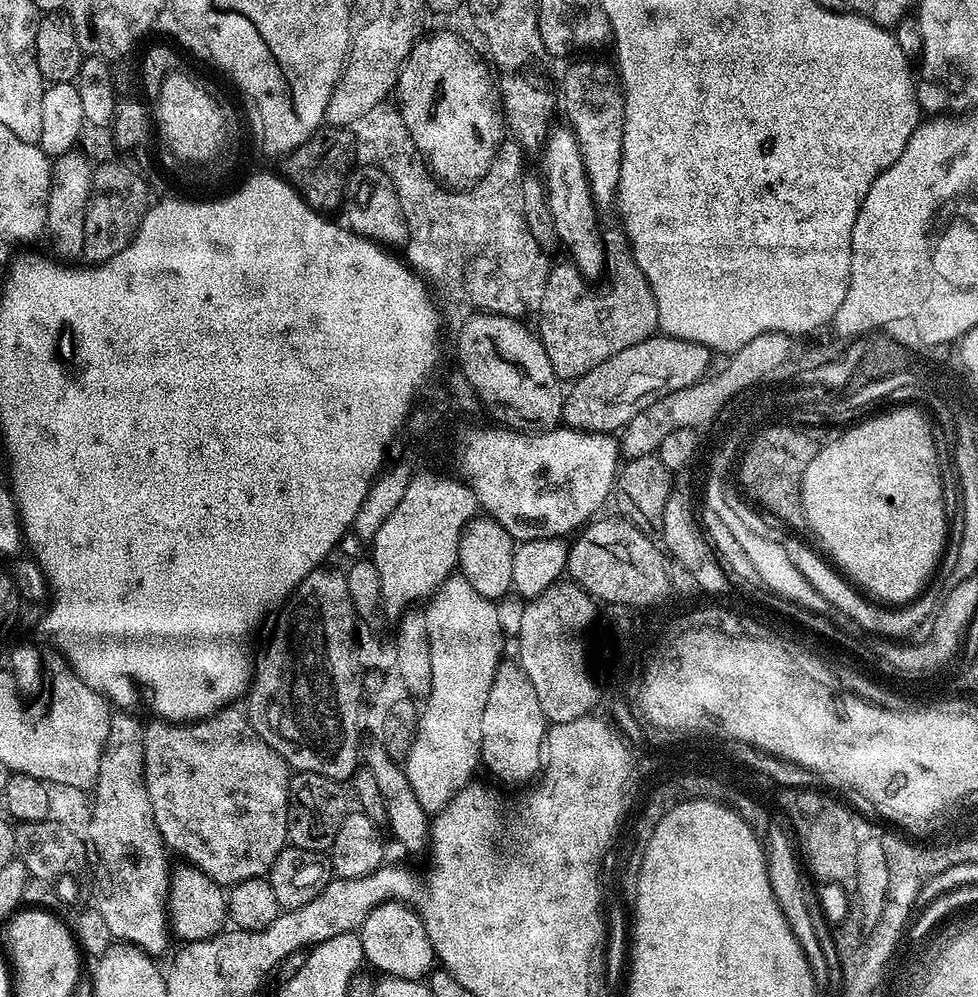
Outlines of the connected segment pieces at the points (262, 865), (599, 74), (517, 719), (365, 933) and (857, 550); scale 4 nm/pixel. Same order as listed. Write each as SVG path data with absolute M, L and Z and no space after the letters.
M229 706L223 712L209 717L203 722L169 722L159 718L153 719L144 729L144 777L146 790L150 794L150 806L154 806L154 822L162 834L165 845L176 852L192 867L202 870L216 884L231 886L243 880L255 880L267 877L274 858L288 844L288 782L290 769L288 763L256 733L254 726L239 707Z
M580 58L577 64L572 64L564 72L564 77L558 80L558 100L562 105L562 112L564 108L564 116L567 123L570 125L572 133L576 136L576 141L578 142L578 150L582 154L582 162L584 163L584 169L588 175L588 181L592 183L595 195L597 197L604 196L607 194L615 193L616 183L620 177L620 163L622 162L622 134L624 133L624 87L620 84L620 77L618 75L617 69L613 67L611 63L603 64L600 60L588 60L592 58Z
M505 659L496 667L490 698L486 698L486 710L482 710L483 767L500 780L531 781L541 771L545 748L546 721L542 706L538 706L538 690L534 690L534 682L515 659Z
M399 902L379 904L377 908L370 910L358 935L362 942L365 961L369 965L372 963L371 967L377 973L423 981L433 971L434 957L430 938L426 934L426 926L422 926L420 915L406 904Z
M894 410L893 412L873 415L868 419L872 418L873 420L868 420L865 424L860 424L857 428L850 429L849 432L841 431L837 440L826 445L817 457L810 462L810 466L807 466L805 470L805 477L802 478L801 506L804 507L807 527L820 539L821 545L819 544L819 547L827 553L831 563L853 585L859 586L865 593L873 592L873 594L868 594L875 597L877 601L887 602L892 606L903 606L925 591L927 584L924 583L931 578L932 571L936 568L936 563L938 565L941 563L942 557L946 552L946 545L950 540L948 516L944 513L944 484L940 481L940 464L942 464L942 460L938 455L937 441L934 438L932 441L932 432L934 436L933 425L925 413L918 410Z

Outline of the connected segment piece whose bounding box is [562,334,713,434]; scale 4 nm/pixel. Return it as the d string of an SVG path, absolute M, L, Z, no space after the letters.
M663 334L620 350L573 381L564 397L563 423L579 432L619 433L640 410L664 397L667 388L676 388L680 383L695 379L704 363L710 362L712 352L701 344Z

